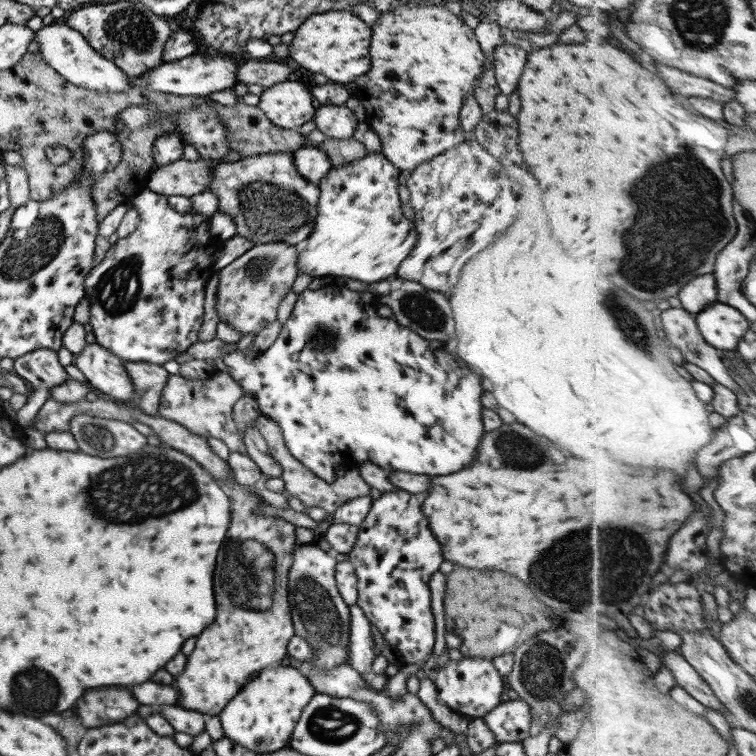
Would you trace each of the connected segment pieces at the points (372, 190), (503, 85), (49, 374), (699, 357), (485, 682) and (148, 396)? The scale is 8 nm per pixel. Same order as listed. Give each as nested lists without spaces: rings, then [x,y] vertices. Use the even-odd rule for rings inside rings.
[[[367,152],[360,160],[330,168],[327,175],[319,180],[316,188],[319,199],[315,207],[313,229],[305,239],[305,247],[297,253],[296,267],[300,274],[307,276],[345,276],[366,284],[375,284],[395,275],[399,263],[407,258],[417,241],[415,224],[403,217],[397,180],[401,172],[386,160],[381,152]]]
[[[503,44],[494,48],[491,52],[493,57],[493,70],[496,85],[504,95],[511,94],[517,88],[521,71],[526,61],[525,50],[509,44]]]
[[[39,348],[33,352],[27,352],[23,356],[13,359],[13,368],[11,370],[15,375],[21,377],[25,381],[25,385],[29,387],[25,404],[16,411],[16,422],[20,424],[22,429],[33,427],[33,420],[37,416],[37,410],[47,400],[51,388],[61,384],[68,378],[65,370],[57,361],[57,355],[49,348]]]
[[[683,307],[661,312],[660,324],[669,338],[669,344],[681,351],[686,361],[697,364],[709,372],[719,383],[739,394],[739,383],[733,378],[718,348],[711,346],[699,330],[696,315]]]
[[[462,657],[458,660],[447,660],[444,666],[439,666],[430,675],[437,692],[437,701],[449,710],[469,718],[475,716],[482,718],[501,703],[503,682],[501,676],[494,670],[491,660],[479,658]]]
[[[123,362],[133,385],[133,404],[147,416],[157,416],[159,396],[169,373],[158,364]]]

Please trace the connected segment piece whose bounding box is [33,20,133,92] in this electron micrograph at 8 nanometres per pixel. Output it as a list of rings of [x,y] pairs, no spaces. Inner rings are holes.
[[[62,20],[43,25],[34,32],[33,40],[37,42],[38,52],[43,60],[67,82],[92,91],[113,92],[125,91],[131,84],[131,79],[117,68],[110,60],[103,58],[79,32],[69,28]]]

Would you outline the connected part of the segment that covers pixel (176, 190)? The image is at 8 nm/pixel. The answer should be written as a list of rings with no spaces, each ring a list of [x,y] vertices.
[[[229,152],[221,161],[209,161],[199,158],[195,162],[177,160],[151,171],[146,189],[163,196],[185,196],[190,198],[206,191],[210,182],[210,170],[222,162],[235,162],[242,157],[237,152]]]

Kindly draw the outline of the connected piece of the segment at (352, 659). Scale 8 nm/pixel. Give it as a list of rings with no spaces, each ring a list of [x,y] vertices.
[[[352,604],[349,607],[349,626],[346,662],[357,673],[370,672],[375,656],[371,650],[373,639],[369,630],[369,621],[361,609]]]

